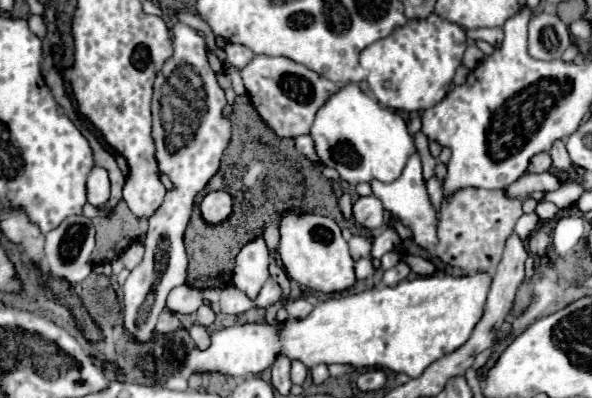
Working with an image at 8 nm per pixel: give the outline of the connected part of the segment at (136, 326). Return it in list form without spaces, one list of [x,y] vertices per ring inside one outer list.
[[[180,22],[174,24],[172,34],[174,34],[174,54],[164,64],[162,74],[168,80],[168,76],[178,66],[190,64],[202,78],[202,90],[206,94],[206,98],[204,98],[206,108],[200,116],[200,126],[196,128],[194,138],[190,142],[186,142],[186,146],[182,146],[182,148],[170,150],[166,146],[166,132],[164,132],[162,120],[160,120],[160,98],[162,96],[158,94],[158,90],[156,90],[156,96],[152,100],[152,138],[154,138],[154,146],[156,146],[154,158],[158,158],[158,170],[170,178],[172,190],[166,192],[162,206],[148,218],[148,232],[142,238],[142,246],[146,248],[144,260],[130,272],[130,276],[122,288],[124,290],[124,330],[138,344],[146,344],[152,340],[156,318],[166,308],[168,292],[174,286],[182,286],[188,282],[188,278],[186,278],[188,256],[184,250],[184,230],[188,226],[196,194],[220,170],[220,160],[222,160],[222,154],[230,142],[230,130],[232,130],[230,116],[224,114],[224,106],[226,106],[224,90],[218,86],[216,74],[206,60],[204,38],[198,36],[194,28],[180,24]]]

